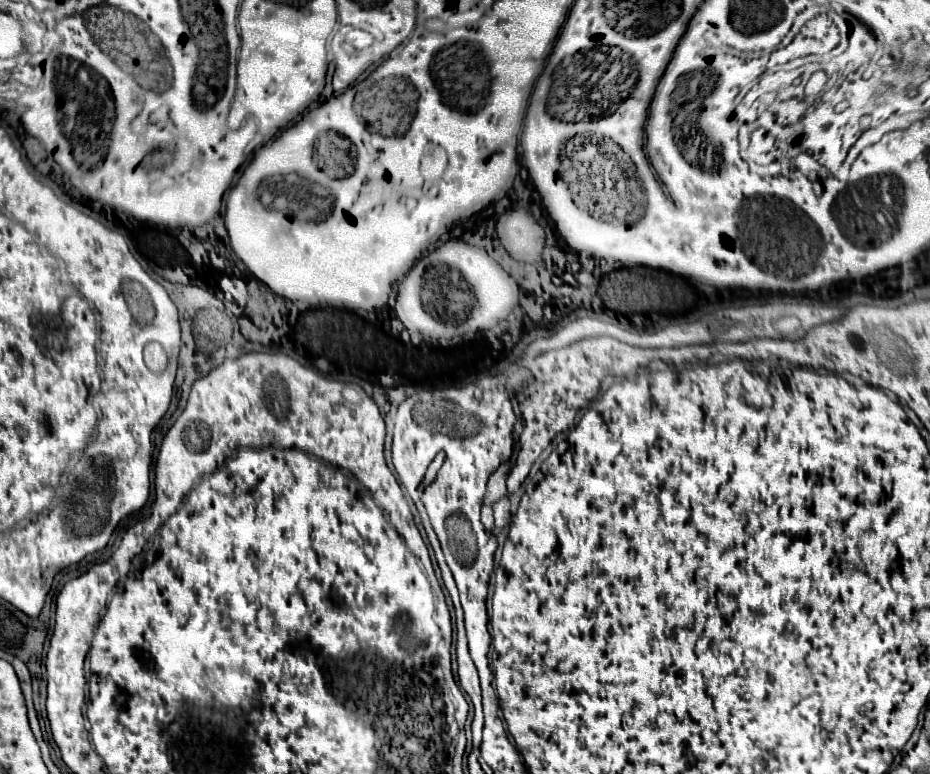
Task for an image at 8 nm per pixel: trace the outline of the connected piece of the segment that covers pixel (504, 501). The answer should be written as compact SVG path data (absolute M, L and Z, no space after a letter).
M503 496L498 500L498 503L494 505L494 527L496 529L502 529L508 525L510 521L510 501L507 496Z

